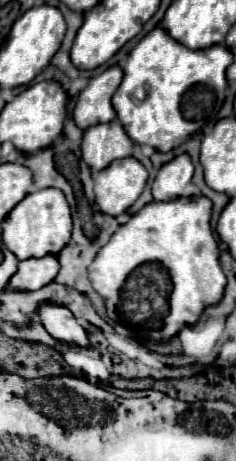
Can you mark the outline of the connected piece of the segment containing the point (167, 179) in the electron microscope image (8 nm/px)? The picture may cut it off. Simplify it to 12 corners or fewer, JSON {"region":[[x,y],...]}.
{"region":[[188,153],[158,169],[152,183],[156,201],[184,195],[194,165]]}

